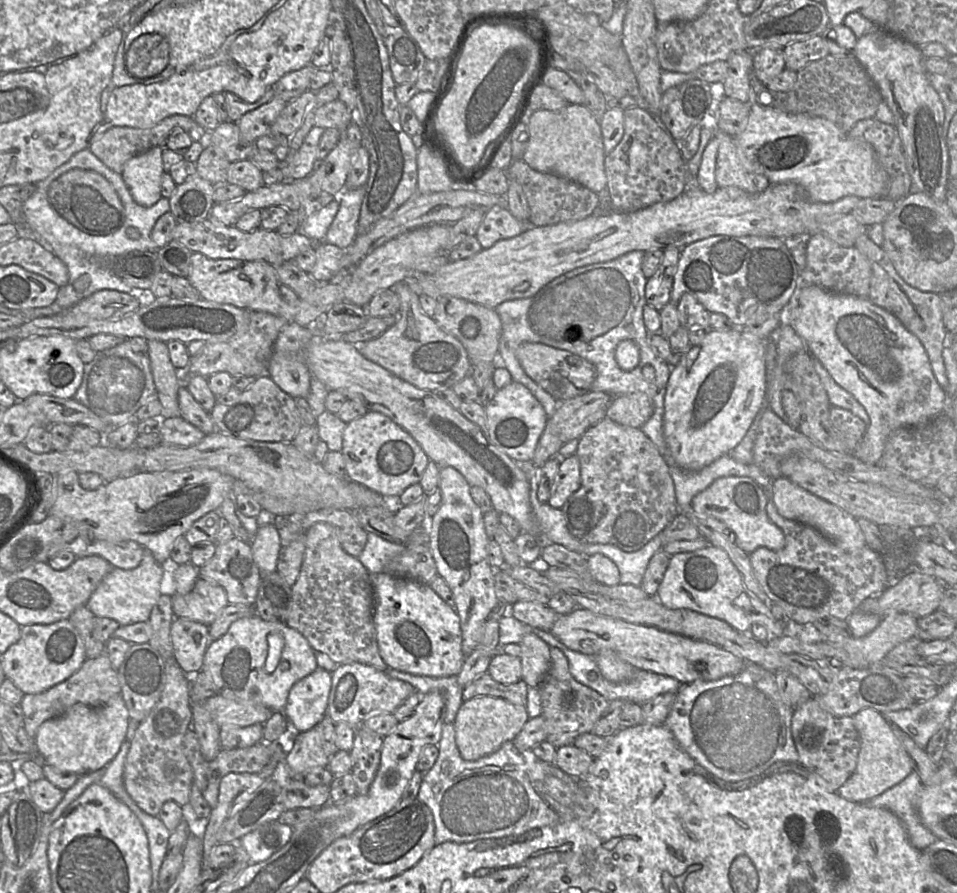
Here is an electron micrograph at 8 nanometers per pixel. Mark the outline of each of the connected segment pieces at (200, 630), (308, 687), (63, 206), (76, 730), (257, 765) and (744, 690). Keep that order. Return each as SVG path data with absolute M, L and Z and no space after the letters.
M176 617L171 624L171 641L173 656L176 663L184 672L200 672L203 666L205 652L213 641L209 637L208 625L200 622Z
M318 667L293 685L283 714L297 731L314 728L327 716L331 684L331 672Z
M79 168L72 169L72 170L67 171L66 173L62 174L61 176L59 176L49 186L48 200L49 200L50 204L52 205L52 207L57 211L57 213L60 216L62 216L65 220L67 220L69 223L71 223L73 226L75 226L79 230L81 230L85 233L91 234L91 235L105 236L105 235L113 234L119 230L127 230L128 228L131 227L130 225L127 225L125 223L125 218L124 218L122 208L121 208L121 202L120 202L119 196L118 196L117 192L115 191L114 187L112 186L112 184L103 175L101 175L95 171L92 171L92 170L83 170L83 169L79 169Z
M119 694L101 706L75 704L63 714L41 724L34 736L35 759L61 771L83 775L106 767L118 753L126 734L130 715Z
M261 741L245 748L225 749L212 761L211 768L219 775L228 773L260 773L271 776L279 762L284 762L285 754L277 741Z
M746 662L745 668L736 676L682 684L663 725L680 748L707 772L726 782L739 782L762 775L774 764L798 763L791 730L793 711L782 701L774 673Z

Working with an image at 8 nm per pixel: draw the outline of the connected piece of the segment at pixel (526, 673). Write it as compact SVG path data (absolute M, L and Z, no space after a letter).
M533 632L526 634L519 646L522 681L528 687L538 687L550 668L552 647Z

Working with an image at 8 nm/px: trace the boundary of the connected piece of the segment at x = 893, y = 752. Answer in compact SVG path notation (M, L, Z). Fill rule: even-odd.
M865 708L852 718L861 741L857 766L836 793L846 800L865 803L903 781L912 773L913 761L881 713Z

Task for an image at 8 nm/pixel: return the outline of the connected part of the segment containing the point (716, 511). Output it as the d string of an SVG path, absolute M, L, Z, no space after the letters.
M728 476L713 481L698 493L691 502L692 513L700 517L711 517L722 523L734 536L734 543L748 555L758 548L780 550L785 537L768 517L766 491L749 477Z

